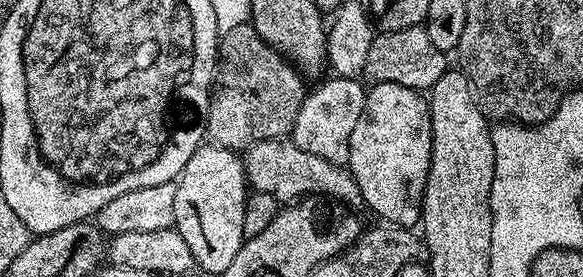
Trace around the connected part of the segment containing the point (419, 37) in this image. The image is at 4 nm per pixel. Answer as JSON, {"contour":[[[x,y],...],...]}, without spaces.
{"contour":[[[420,26],[396,32],[380,31],[369,46],[369,55],[365,57],[363,76],[371,84],[393,82],[402,88],[429,90],[449,70],[448,53],[437,50],[429,38],[426,27]]]}

